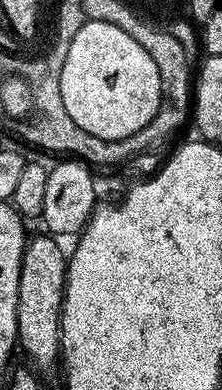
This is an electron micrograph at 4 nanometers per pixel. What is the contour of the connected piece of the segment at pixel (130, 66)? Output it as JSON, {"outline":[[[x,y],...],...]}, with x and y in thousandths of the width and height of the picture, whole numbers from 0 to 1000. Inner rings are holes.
{"outline":[[[392,49],[351,74],[329,110],[311,118],[293,167],[266,182],[275,218],[275,259],[293,269],[293,290],[383,331],[383,341],[419,341],[419,351],[459,356],[559,356],[671,321],[716,287],[716,267],[743,246],[725,228],[725,187],[707,187],[703,159],[653,136],[595,95],[527,64],[477,62],[473,54]]]}

